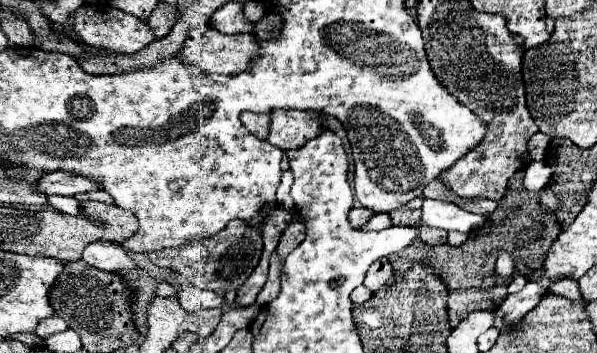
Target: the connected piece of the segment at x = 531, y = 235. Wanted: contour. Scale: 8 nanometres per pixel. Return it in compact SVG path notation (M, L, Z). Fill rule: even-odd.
M521 169L519 173L515 173L509 179L507 193L499 201L499 207L487 217L487 223L483 223L483 227L471 231L469 239L461 247L453 247L449 243L435 245L435 247L429 247L427 243L423 243L423 245L411 243L411 247L405 247L403 251L399 251L399 255L391 255L389 261L397 275L407 273L411 269L411 265L417 261L429 261L435 267L435 271L441 275L441 279L447 283L449 321L453 327L457 327L457 323L463 321L469 313L493 311L505 301L509 279L503 279L495 273L495 261L503 251L509 251L515 257L515 273L529 277L535 269L543 267L543 259L547 257L551 243L557 239L559 229L561 229L561 225L555 217L555 211L543 211L539 207L539 195L523 195L523 169ZM515 199L519 199L519 203L523 203L523 207L519 207L519 211L511 211L511 215L505 215L507 207L511 207L511 203L515 203ZM485 277L495 277L495 287L489 291L481 289L481 281Z

